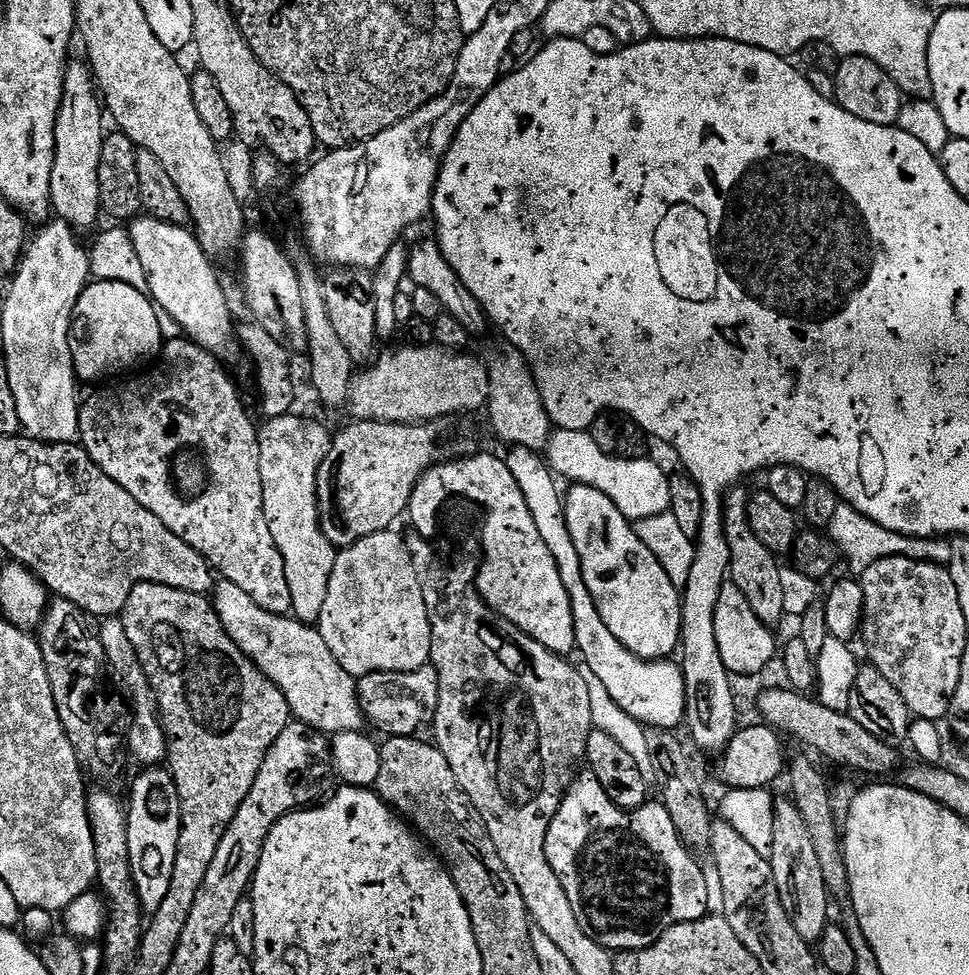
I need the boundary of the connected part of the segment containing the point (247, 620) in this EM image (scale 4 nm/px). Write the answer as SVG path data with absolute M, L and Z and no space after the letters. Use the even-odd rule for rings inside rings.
M221 579L215 585L210 599L226 634L244 651L245 656L252 661L252 665L274 686L280 688L290 706L293 717L299 723L308 724L311 728L316 728L325 734L358 732L365 727L364 713L357 698L357 679L352 677L348 671L342 670L338 658L334 658L334 654L330 654L330 646L326 646L326 638L322 638L319 627L304 624L291 615L275 616L262 610L262 606L258 606L258 602L254 602L254 598L250 598L250 594L246 594L246 590L234 586L234 582L229 580Z

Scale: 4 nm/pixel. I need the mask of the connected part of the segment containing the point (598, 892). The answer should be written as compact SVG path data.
M589 770L581 771L565 792L558 814L550 822L544 849L550 870L554 870L562 890L566 890L566 898L570 898L570 910L578 918L578 926L598 946L613 954L642 950L675 924L692 923L709 915L710 893L704 868L688 853L689 845L681 840L663 803L647 802L640 808L624 811L606 796L598 778Z

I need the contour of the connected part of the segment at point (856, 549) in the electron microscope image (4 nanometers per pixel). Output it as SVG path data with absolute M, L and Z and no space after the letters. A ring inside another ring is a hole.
M841 502L834 510L834 518L826 529L826 535L836 545L839 555L848 563L849 573L863 574L867 568L874 566L882 558L910 558L911 560L924 560L927 564L947 566L950 562L952 540L948 538L933 538L923 540L913 536L902 536L870 522L862 514L858 514L849 506Z

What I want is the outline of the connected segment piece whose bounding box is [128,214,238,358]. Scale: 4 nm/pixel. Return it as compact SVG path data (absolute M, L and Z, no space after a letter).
M144 214L131 221L128 236L132 239L134 254L138 254L143 283L145 285L148 283L147 295L157 309L167 319L169 316L184 331L181 333L187 339L193 340L198 346L211 352L213 356L217 358L232 356L236 348L238 352L238 336L234 331L234 324L232 328L232 308L228 305L228 296L224 293L224 288L220 285L215 270L212 269L213 261L204 253L195 235L188 228L179 228Z

